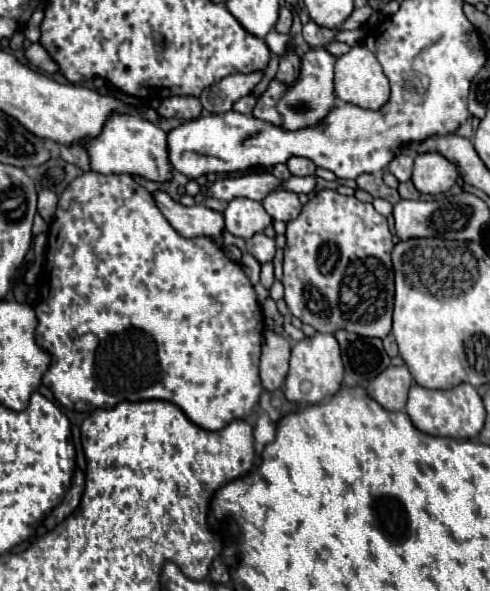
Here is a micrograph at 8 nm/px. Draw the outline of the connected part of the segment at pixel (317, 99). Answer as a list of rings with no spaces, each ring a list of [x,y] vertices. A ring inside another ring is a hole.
[[[326,46],[310,48],[306,54],[302,54],[298,80],[292,86],[288,86],[274,78],[270,82],[270,86],[266,88],[266,92],[258,98],[258,104],[254,106],[252,116],[272,122],[272,124],[278,124],[286,130],[302,130],[302,128],[318,126],[334,108],[334,100],[336,100],[334,84],[332,84],[334,64],[336,64],[336,58],[326,50]],[[270,104],[274,104],[274,110],[270,108]],[[276,114],[278,114],[278,122],[274,118]]]

